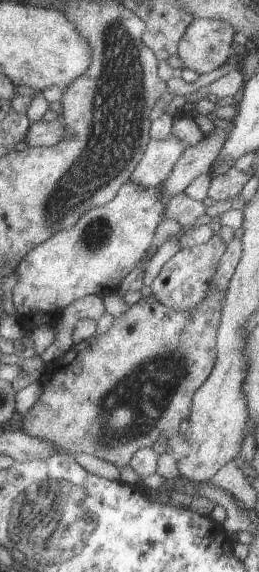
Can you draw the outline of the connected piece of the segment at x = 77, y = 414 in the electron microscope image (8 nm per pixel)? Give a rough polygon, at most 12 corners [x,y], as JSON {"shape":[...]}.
{"shape":[[234,237],[206,298],[151,294],[74,344],[17,418],[119,469],[214,368]]}

